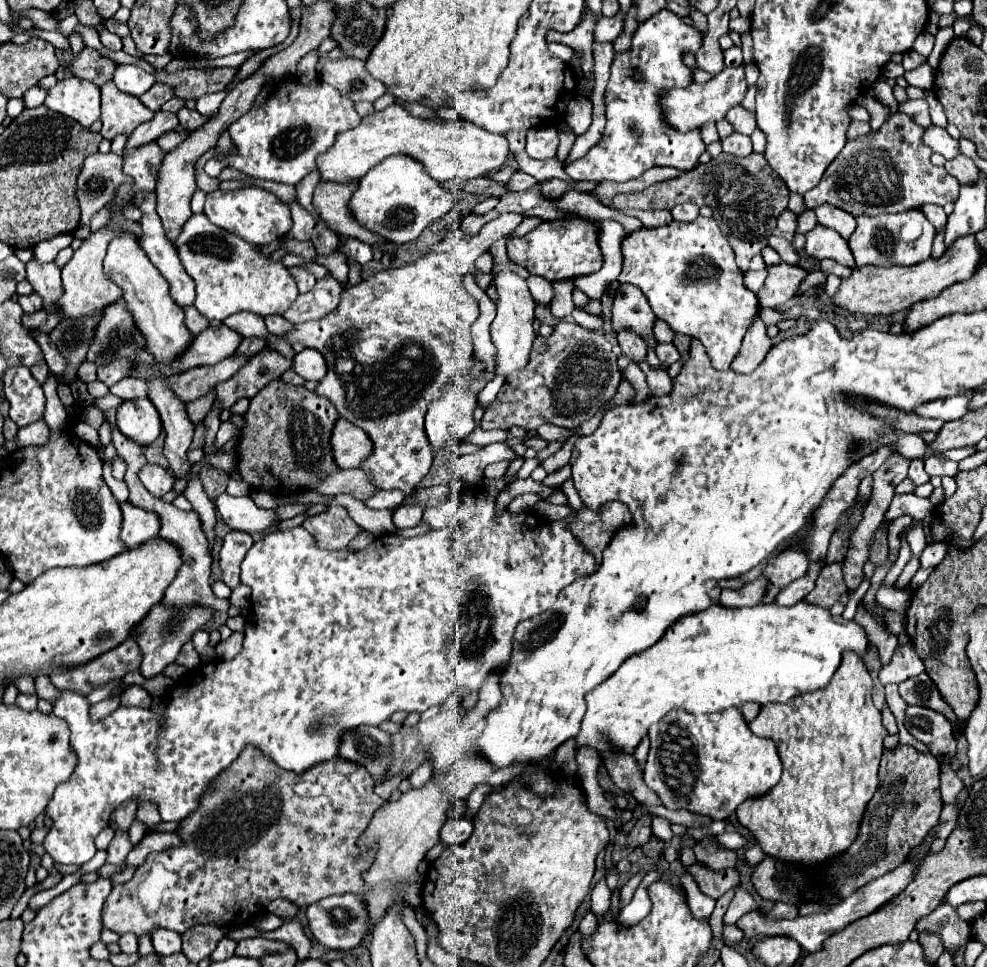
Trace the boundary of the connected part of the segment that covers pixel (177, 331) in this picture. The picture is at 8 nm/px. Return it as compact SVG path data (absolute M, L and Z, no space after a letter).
M121 234L111 240L105 256L105 272L115 284L121 286L127 310L135 316L137 328L147 336L147 350L157 360L173 360L173 356L177 356L179 350L193 340L193 334L183 322L183 310L175 306L169 296L169 284L163 280L163 276L159 276L159 270L151 264L151 260L147 260L147 254L139 246L137 238L131 234Z

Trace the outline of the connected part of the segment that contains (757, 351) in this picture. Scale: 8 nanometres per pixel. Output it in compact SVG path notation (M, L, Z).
M757 318L747 330L739 356L731 362L731 370L737 374L751 374L765 360L769 348L771 340L765 334L765 324L761 322L761 318Z

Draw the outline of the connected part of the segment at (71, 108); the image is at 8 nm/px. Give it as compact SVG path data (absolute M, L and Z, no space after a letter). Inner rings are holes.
M65 78L49 88L45 106L53 112L71 116L81 126L91 126L101 116L99 88L81 78Z

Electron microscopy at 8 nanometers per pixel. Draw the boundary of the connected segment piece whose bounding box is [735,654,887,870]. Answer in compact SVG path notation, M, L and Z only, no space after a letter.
M855 654L843 656L841 666L825 688L795 696L785 704L767 704L761 708L759 716L749 722L749 730L755 736L775 742L783 762L779 784L761 798L745 800L735 810L737 822L753 834L753 840L767 856L807 870L819 870L855 842L863 812L879 784L877 768L883 754L883 740L887 736L881 712L871 702L871 686L873 682L863 660Z

